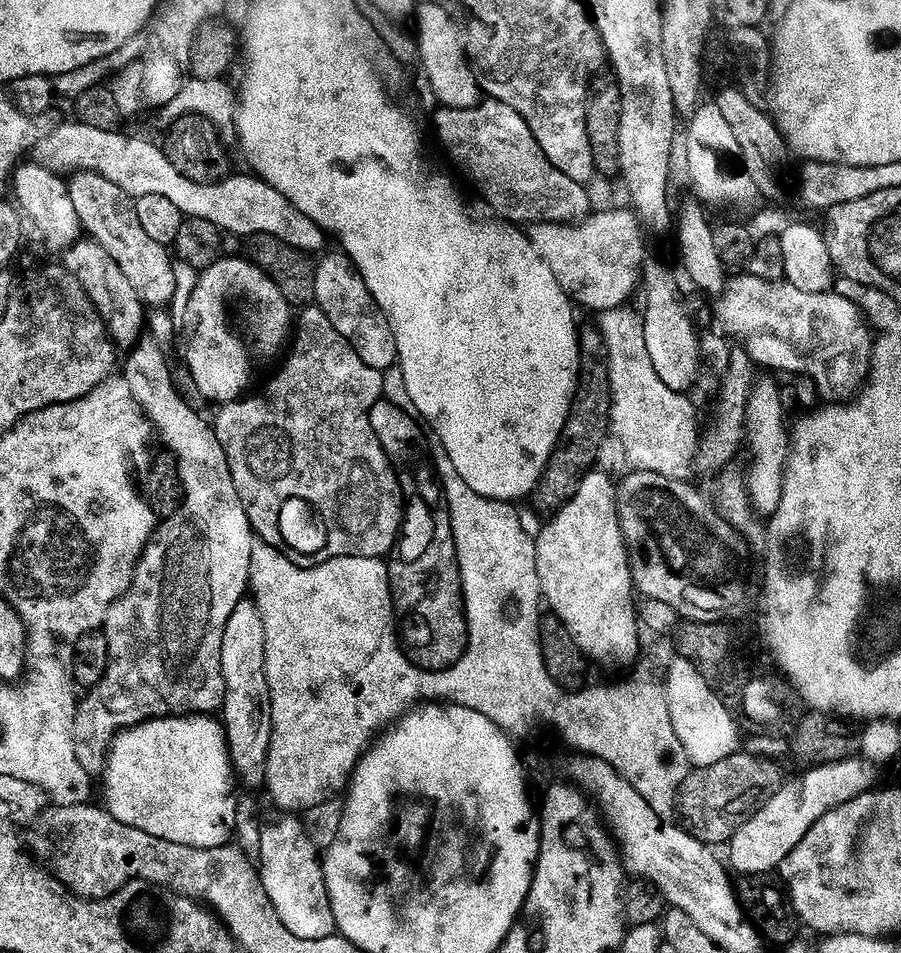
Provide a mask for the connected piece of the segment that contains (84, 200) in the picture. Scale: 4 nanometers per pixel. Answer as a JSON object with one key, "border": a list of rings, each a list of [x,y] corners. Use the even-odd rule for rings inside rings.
{"border":[[[79,171],[67,181],[66,189],[74,214],[78,216],[81,229],[110,254],[110,258],[126,274],[126,282],[134,286],[136,296],[148,306],[164,306],[168,299],[173,299],[175,282],[172,277],[170,252],[142,230],[142,226],[133,216],[133,209],[126,203],[120,188],[97,175],[96,172]]]}

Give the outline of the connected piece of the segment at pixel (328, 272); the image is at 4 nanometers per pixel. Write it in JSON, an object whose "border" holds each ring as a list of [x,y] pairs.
{"border":[[[339,250],[327,252],[325,251],[319,257],[319,259],[321,258],[320,261],[315,261],[312,270],[311,299],[314,301],[315,307],[320,308],[322,314],[326,314],[330,326],[334,326],[334,330],[338,330],[338,334],[342,334],[342,338],[346,338],[346,342],[352,347],[354,354],[358,354],[358,358],[362,358],[362,362],[366,362],[366,366],[374,366],[381,370],[393,367],[397,363],[396,347],[394,346],[392,331],[386,318],[380,312],[380,307],[374,302],[370,292],[366,290],[359,272],[353,268],[351,260]]]}

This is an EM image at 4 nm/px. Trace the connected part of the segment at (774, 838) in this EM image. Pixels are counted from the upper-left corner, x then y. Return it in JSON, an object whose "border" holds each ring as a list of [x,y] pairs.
{"border":[[[853,754],[844,760],[835,760],[829,764],[820,764],[807,769],[804,777],[796,776],[785,779],[778,791],[772,793],[760,807],[740,824],[726,845],[727,863],[740,874],[757,874],[779,869],[782,863],[802,842],[806,830],[814,826],[822,814],[842,806],[842,802],[850,802],[850,798],[858,798],[858,794],[869,791],[876,780],[877,765]]]}

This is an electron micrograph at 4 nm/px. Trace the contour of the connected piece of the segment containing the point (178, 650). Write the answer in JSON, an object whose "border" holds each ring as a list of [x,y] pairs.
{"border":[[[149,338],[137,339],[134,346],[127,349],[128,357],[124,360],[124,369],[122,375],[126,386],[130,386],[130,394],[134,394],[134,402],[144,411],[149,425],[158,435],[164,439],[163,447],[171,452],[176,458],[178,474],[184,487],[184,494],[180,501],[180,509],[173,516],[165,516],[157,523],[153,534],[148,539],[148,544],[140,552],[140,557],[136,563],[136,569],[132,575],[130,586],[119,598],[106,610],[102,631],[106,634],[108,643],[108,665],[102,674],[102,678],[96,685],[87,689],[80,700],[80,705],[74,708],[74,715],[70,725],[70,735],[74,742],[74,754],[78,762],[90,774],[100,774],[104,771],[104,762],[108,755],[108,749],[112,747],[112,740],[116,737],[121,728],[129,728],[131,724],[140,724],[144,720],[153,720],[156,716],[182,716],[185,714],[212,714],[217,711],[224,703],[224,679],[222,678],[222,630],[226,630],[226,618],[230,618],[230,610],[240,600],[245,599],[248,587],[248,567],[250,566],[250,546],[254,539],[252,526],[248,522],[248,515],[244,512],[244,501],[238,496],[238,491],[234,488],[232,481],[232,469],[228,467],[228,459],[224,453],[224,448],[218,442],[215,427],[208,424],[187,404],[189,402],[172,381],[173,369],[168,366],[165,349]]]}

